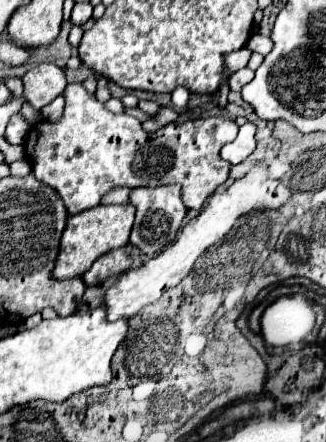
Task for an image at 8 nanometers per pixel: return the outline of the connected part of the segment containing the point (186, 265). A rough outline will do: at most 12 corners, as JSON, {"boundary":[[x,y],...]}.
{"boundary":[[252,165],[214,193],[172,245],[106,293],[106,317],[130,319],[176,287],[238,217],[274,211],[290,189]]}

